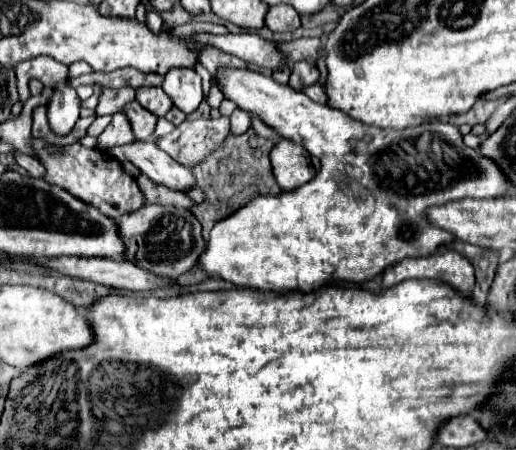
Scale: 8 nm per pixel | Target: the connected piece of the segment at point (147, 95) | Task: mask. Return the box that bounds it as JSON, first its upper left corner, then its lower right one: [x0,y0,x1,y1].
[137,87,173,117]

